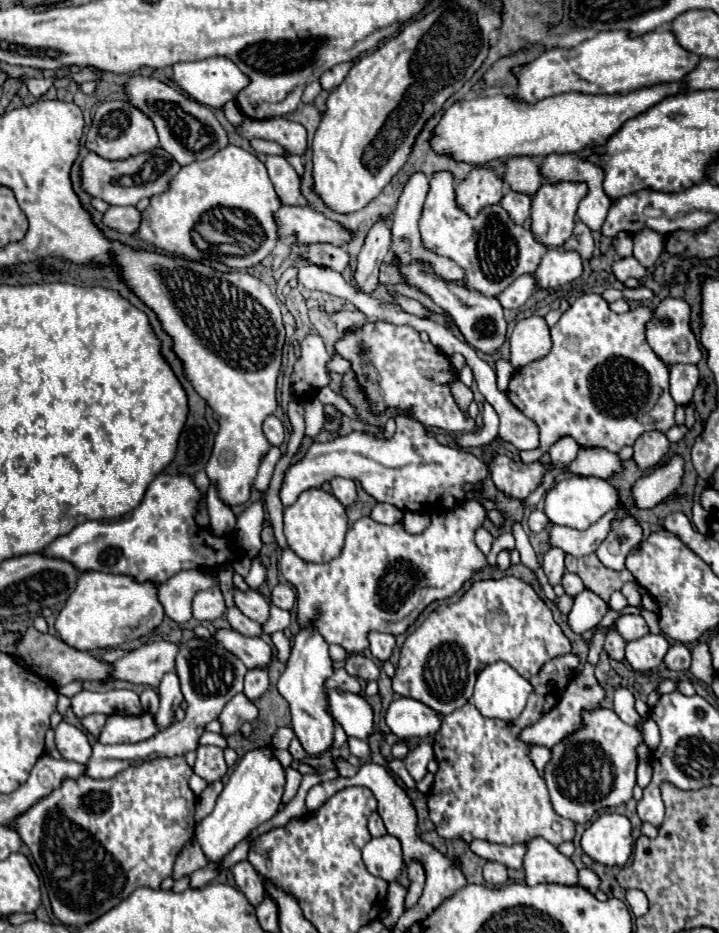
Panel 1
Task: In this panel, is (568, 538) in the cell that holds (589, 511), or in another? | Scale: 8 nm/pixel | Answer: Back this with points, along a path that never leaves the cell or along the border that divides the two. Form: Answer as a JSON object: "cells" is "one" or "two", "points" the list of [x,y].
{"cells":"two","points":[[554,525],[571,527],[572,529],[586,530],[590,525],[596,524],[606,513],[609,513],[612,509],[620,507]]}

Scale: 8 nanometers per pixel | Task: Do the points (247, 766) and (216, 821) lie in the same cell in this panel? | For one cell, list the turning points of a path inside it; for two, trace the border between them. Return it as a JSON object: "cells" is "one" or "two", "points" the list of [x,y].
{"cells":"one","points":[[223,828]]}

